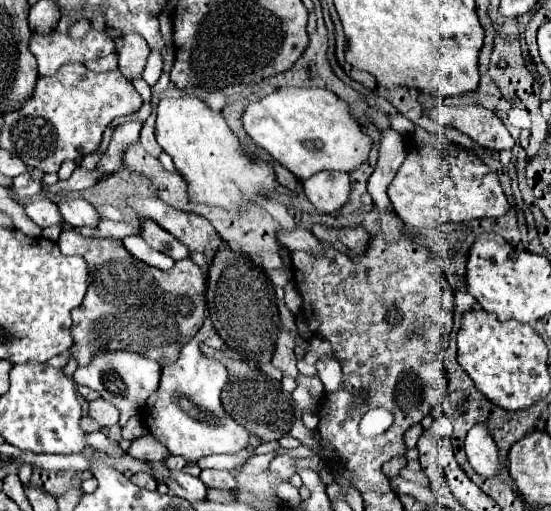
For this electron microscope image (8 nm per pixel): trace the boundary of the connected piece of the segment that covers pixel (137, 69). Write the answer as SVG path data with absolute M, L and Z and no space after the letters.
M126 34L122 36L122 48L118 50L118 70L124 74L124 78L134 80L142 76L146 58L150 54L148 44L138 34Z

